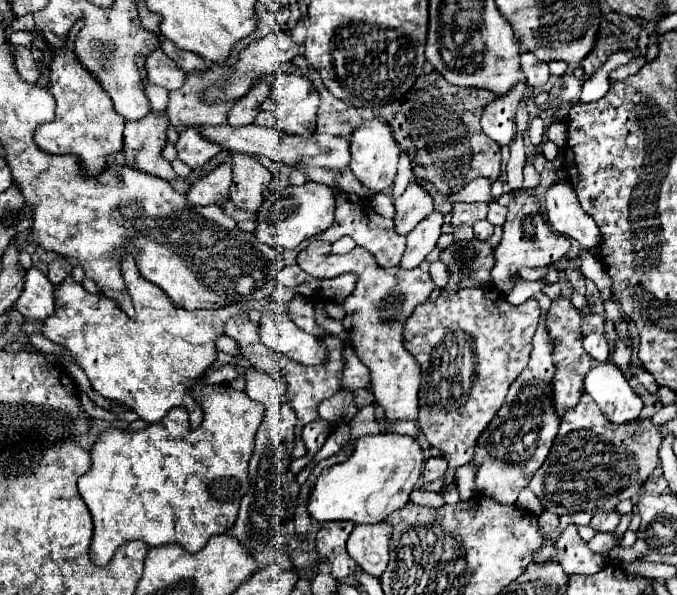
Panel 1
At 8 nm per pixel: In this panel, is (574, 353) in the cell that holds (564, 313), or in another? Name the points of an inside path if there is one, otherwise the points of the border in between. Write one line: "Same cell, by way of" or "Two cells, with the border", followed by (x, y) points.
Same cell, by way of (560, 332)

